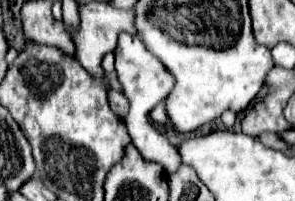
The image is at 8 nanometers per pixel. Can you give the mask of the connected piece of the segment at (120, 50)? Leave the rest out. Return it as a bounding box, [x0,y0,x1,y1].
[115,34,181,172]

